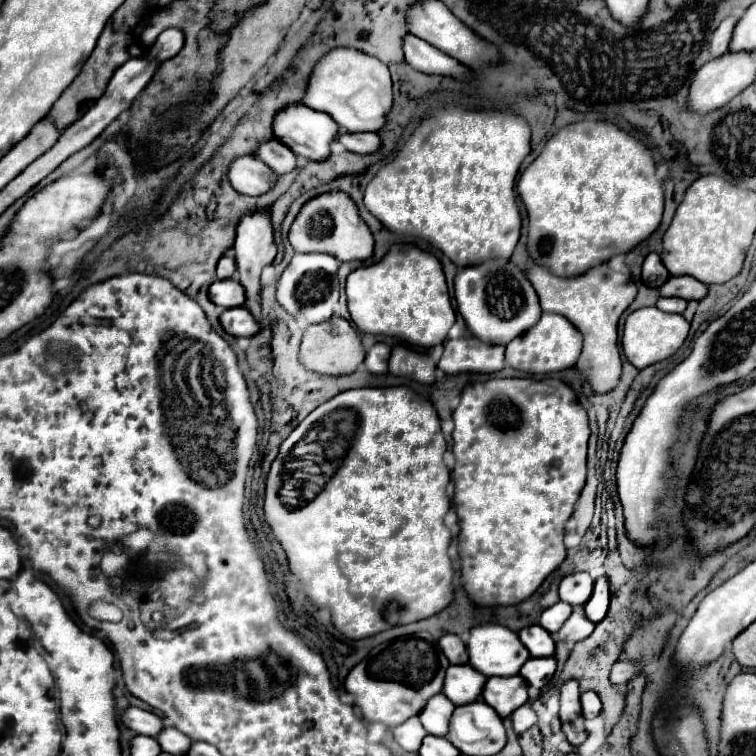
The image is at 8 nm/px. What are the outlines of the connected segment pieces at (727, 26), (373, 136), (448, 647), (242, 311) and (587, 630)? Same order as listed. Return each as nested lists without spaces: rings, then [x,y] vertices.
[[[727,17],[727,19],[723,19],[721,25],[715,29],[715,33],[711,35],[711,41],[709,41],[711,59],[721,57],[723,53],[727,53],[727,45],[729,45],[729,39],[731,39],[731,33],[733,33],[735,23],[737,23],[737,17]]]
[[[345,133],[345,135],[339,135],[337,141],[345,149],[351,149],[353,153],[359,153],[359,155],[375,153],[381,147],[381,139],[377,133]]]
[[[443,635],[439,639],[439,647],[441,647],[441,651],[445,653],[445,657],[449,659],[451,665],[463,665],[463,663],[469,661],[467,647],[457,635]]]
[[[233,307],[233,309],[225,309],[219,315],[219,323],[221,327],[233,335],[233,337],[253,337],[257,333],[257,325],[255,325],[255,317],[251,315],[249,309],[245,307]]]
[[[573,607],[569,621],[563,625],[563,629],[559,629],[559,639],[565,643],[577,643],[587,635],[591,635],[593,629],[595,629],[595,623],[587,621],[583,607]]]

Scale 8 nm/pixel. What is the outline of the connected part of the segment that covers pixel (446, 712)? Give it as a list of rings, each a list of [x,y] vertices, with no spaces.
[[[443,693],[431,697],[427,701],[425,709],[419,713],[419,719],[421,719],[425,731],[429,735],[439,735],[439,737],[447,735],[449,719],[451,719],[453,709],[455,709],[455,705]]]

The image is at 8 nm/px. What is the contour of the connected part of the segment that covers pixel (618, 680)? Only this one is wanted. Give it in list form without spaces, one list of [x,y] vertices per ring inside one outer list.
[[[617,661],[611,669],[611,683],[615,683],[615,685],[629,683],[635,675],[639,675],[639,663],[635,663],[635,661]]]

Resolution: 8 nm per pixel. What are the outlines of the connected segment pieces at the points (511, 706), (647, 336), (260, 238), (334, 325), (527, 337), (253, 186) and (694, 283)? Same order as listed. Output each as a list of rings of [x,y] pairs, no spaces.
[[[521,675],[515,677],[491,677],[483,689],[483,699],[491,705],[499,717],[509,717],[515,709],[527,703],[527,681]]]
[[[643,307],[633,311],[627,319],[625,319],[625,329],[623,329],[623,353],[625,357],[637,367],[637,369],[645,369],[653,363],[659,363],[667,357],[671,357],[685,341],[689,333],[689,323],[685,321],[683,315],[671,315],[671,313],[663,313],[657,307]]]
[[[251,213],[237,225],[237,239],[233,245],[237,263],[237,281],[245,287],[247,303],[257,301],[261,293],[261,271],[273,263],[277,247],[273,243],[273,229],[269,213]]]
[[[333,317],[327,323],[321,325],[311,325],[305,335],[303,335],[303,343],[301,343],[301,351],[299,351],[299,361],[301,365],[311,371],[311,373],[319,373],[319,375],[349,375],[355,373],[357,367],[361,365],[361,361],[365,359],[365,349],[361,345],[361,339],[355,331],[355,327],[351,327],[349,321]]]
[[[543,313],[541,321],[533,325],[523,335],[515,337],[507,349],[505,349],[505,363],[517,371],[529,373],[529,375],[549,375],[563,369],[569,369],[575,365],[579,353],[581,353],[581,333],[563,317],[557,313]]]
[[[237,157],[229,167],[231,185],[249,197],[265,195],[277,181],[277,175],[259,157]]]
[[[675,275],[669,277],[657,291],[661,297],[681,297],[689,301],[689,299],[703,299],[707,295],[707,285],[689,275]]]

